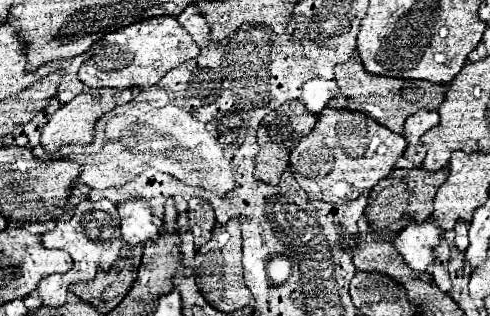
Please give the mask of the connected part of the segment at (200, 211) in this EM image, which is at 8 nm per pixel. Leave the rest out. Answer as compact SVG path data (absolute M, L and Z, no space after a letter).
M190 198L186 214L188 214L190 232L194 234L194 244L202 246L204 242L208 242L210 232L212 232L214 224L216 224L214 210L212 210L208 200L204 200L204 198Z

